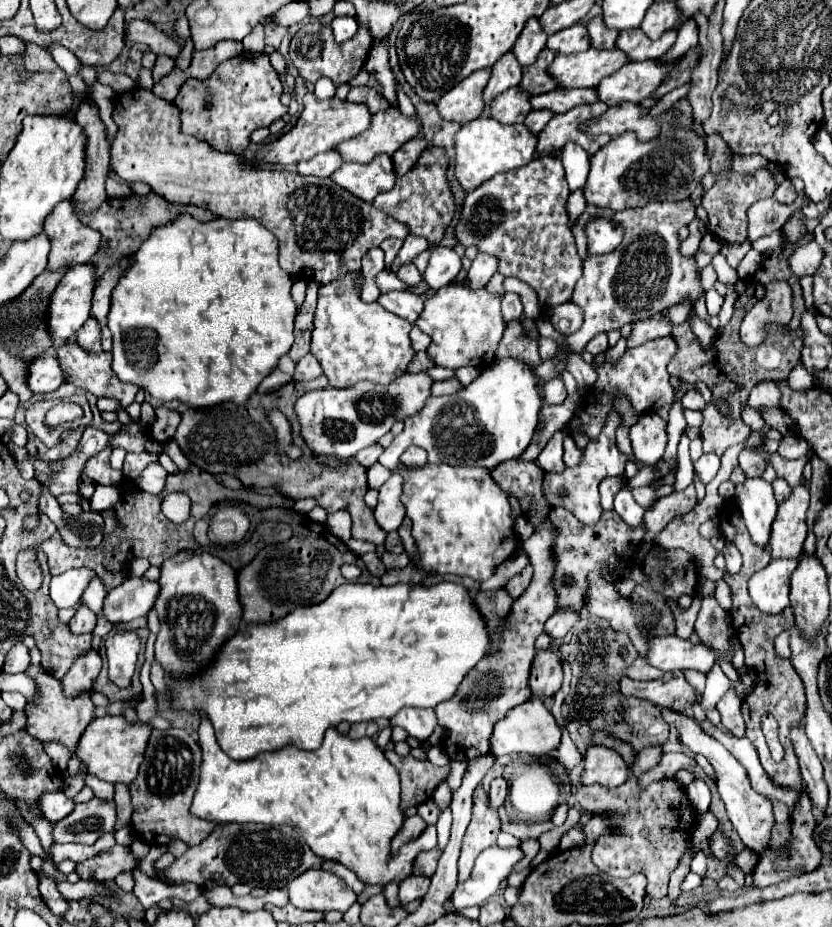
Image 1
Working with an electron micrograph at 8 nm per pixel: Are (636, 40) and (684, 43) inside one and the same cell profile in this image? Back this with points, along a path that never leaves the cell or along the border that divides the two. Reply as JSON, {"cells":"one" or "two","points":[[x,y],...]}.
{"cells":"two","points":[[658,60],[659,58],[661,58],[661,56],[665,55],[665,52],[668,52],[673,47],[673,44],[676,42],[678,36],[677,29]]}

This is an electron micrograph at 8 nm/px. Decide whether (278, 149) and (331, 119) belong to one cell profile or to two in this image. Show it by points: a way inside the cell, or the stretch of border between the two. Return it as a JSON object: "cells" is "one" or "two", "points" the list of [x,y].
{"cells":"one","points":[[320,122]]}

